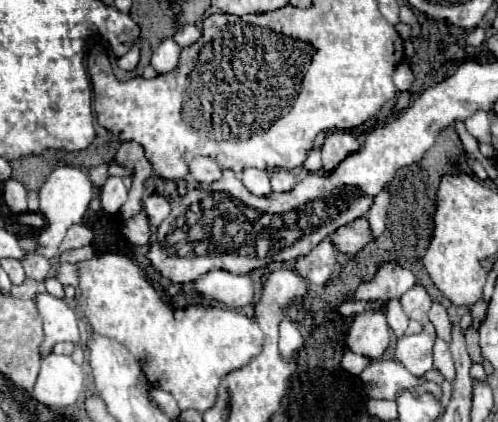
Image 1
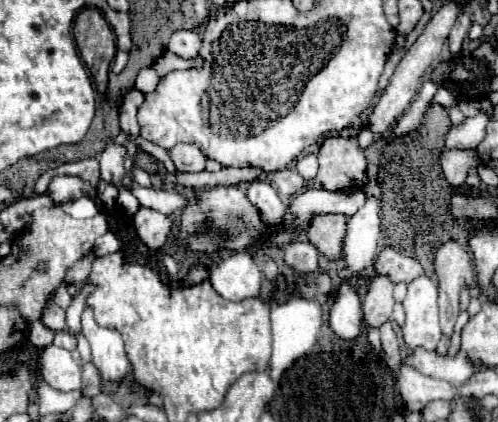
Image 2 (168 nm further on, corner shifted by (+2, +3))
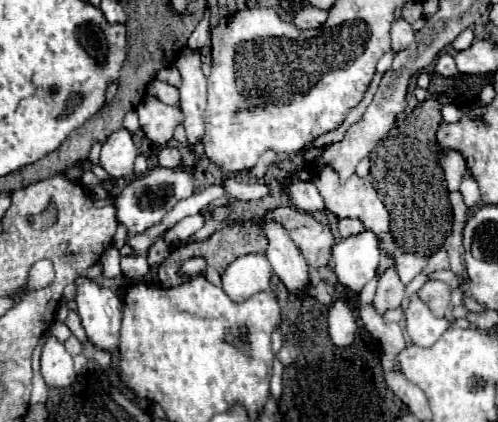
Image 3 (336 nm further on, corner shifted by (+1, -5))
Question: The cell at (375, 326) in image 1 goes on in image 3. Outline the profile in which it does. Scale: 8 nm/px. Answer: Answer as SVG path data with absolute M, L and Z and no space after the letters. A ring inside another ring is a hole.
M390 266L384 272L384 276L380 278L378 288L376 288L376 296L374 296L374 308L376 308L376 312L384 314L388 308L400 306L400 302L404 298L404 290L406 290L406 286L398 278L396 268Z

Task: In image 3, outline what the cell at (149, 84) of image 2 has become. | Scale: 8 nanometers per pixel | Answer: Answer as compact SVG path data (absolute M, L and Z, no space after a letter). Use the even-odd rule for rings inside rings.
M154 80L150 86L148 86L148 94L150 96L156 96L160 102L164 104L178 104L180 102L180 96L178 96L178 88L166 84L166 82L160 82L160 80Z

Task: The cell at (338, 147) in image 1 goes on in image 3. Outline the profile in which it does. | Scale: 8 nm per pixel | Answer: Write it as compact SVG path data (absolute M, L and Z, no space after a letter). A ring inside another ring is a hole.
M326 166L326 168L322 168L322 170L318 172L318 178L314 178L314 184L316 184L318 192L322 194L322 198L324 198L324 202L326 202L326 210L330 210L336 218L358 218L358 220L362 220L364 228L376 234L376 238L378 238L378 242L380 242L380 248L388 254L388 258L394 260L394 256L396 256L396 252L398 252L400 248L396 246L396 242L394 242L394 238L392 238L390 214L388 214L388 210L384 208L384 204L382 204L382 200L378 198L374 186L372 186L368 180L358 178L358 176L350 176L344 184L340 184L340 182L338 182L338 174L336 174L330 166Z

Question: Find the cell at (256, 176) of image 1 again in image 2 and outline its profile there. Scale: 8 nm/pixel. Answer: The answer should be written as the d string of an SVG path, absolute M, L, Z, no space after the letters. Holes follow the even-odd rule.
M251 180L247 186L247 198L259 208L261 216L269 224L281 224L285 214L285 204L281 202L277 190L265 180Z

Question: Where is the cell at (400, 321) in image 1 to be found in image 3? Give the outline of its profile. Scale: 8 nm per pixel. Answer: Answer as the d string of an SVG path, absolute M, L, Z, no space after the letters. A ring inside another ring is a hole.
M398 254L396 256L396 272L400 276L400 280L404 284L408 284L416 274L422 272L422 268L426 266L426 258L424 254Z

